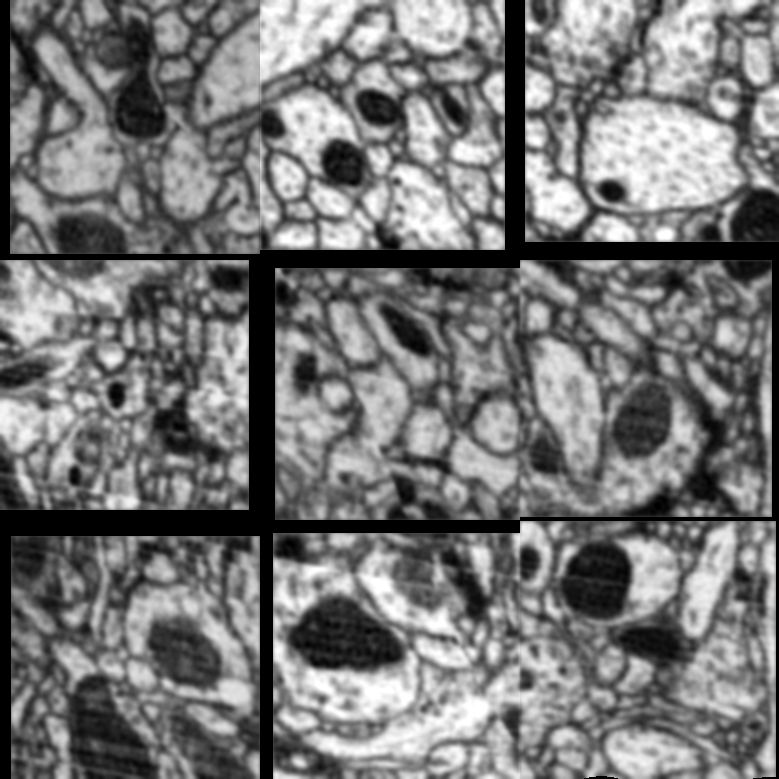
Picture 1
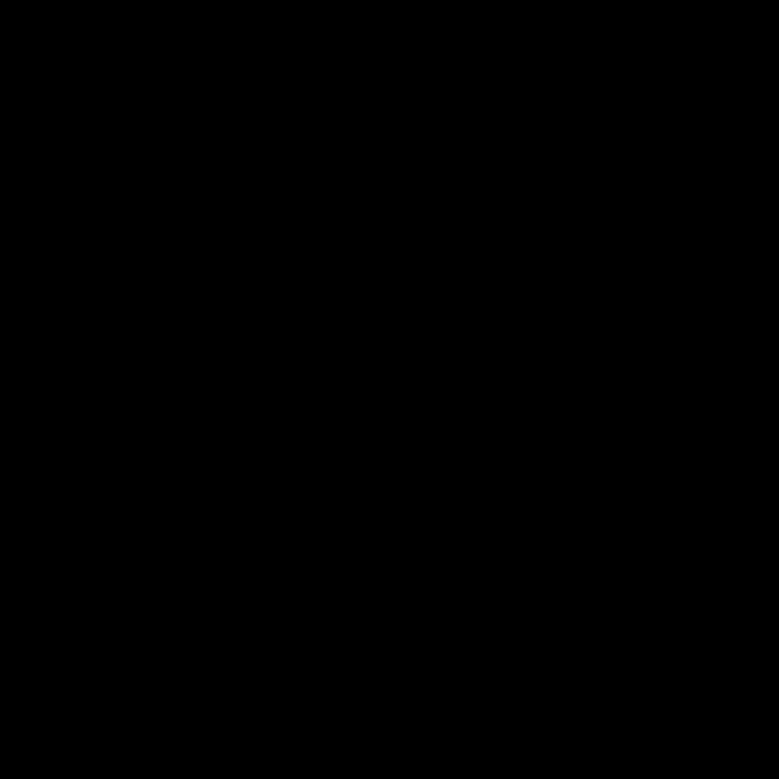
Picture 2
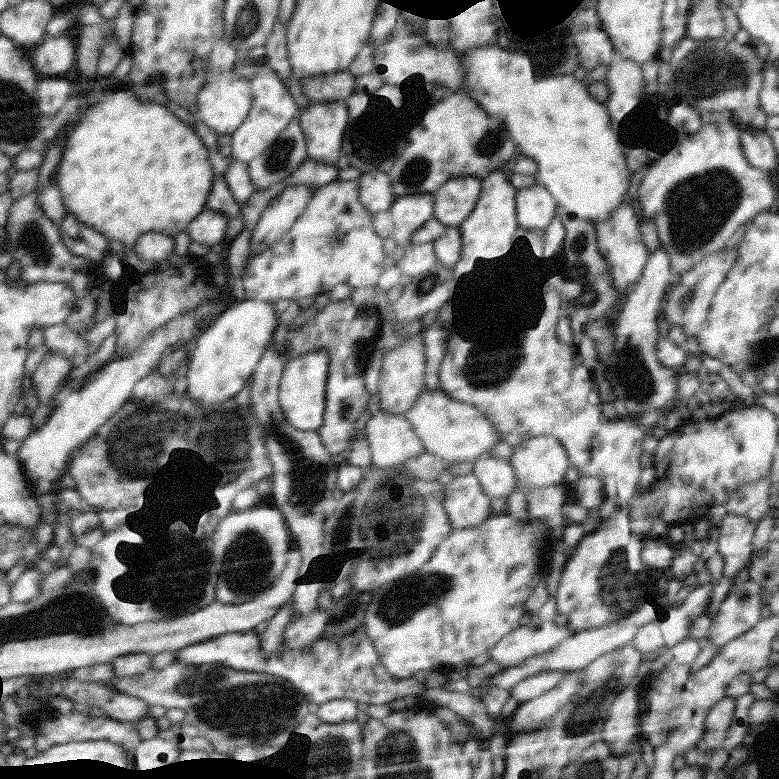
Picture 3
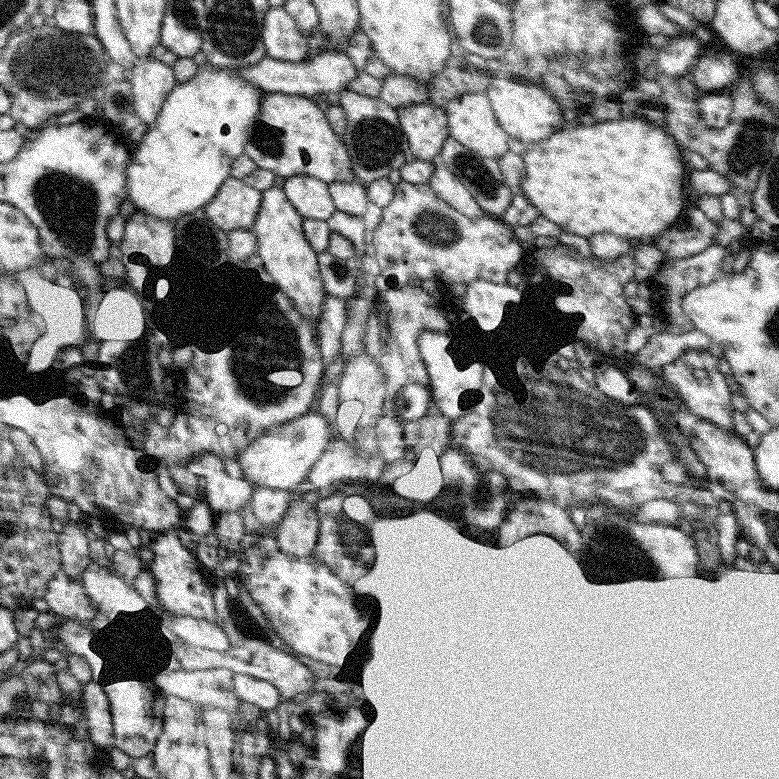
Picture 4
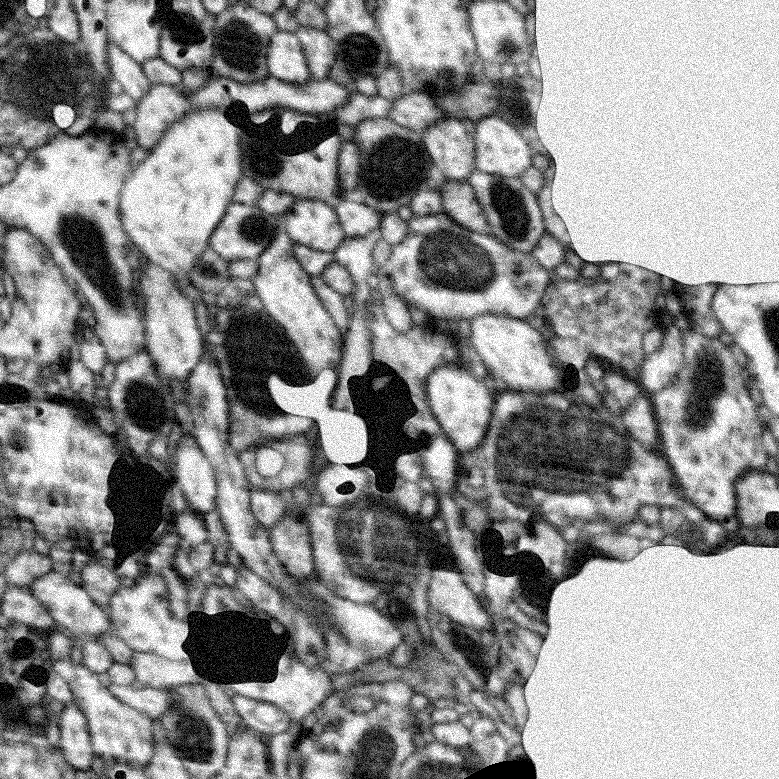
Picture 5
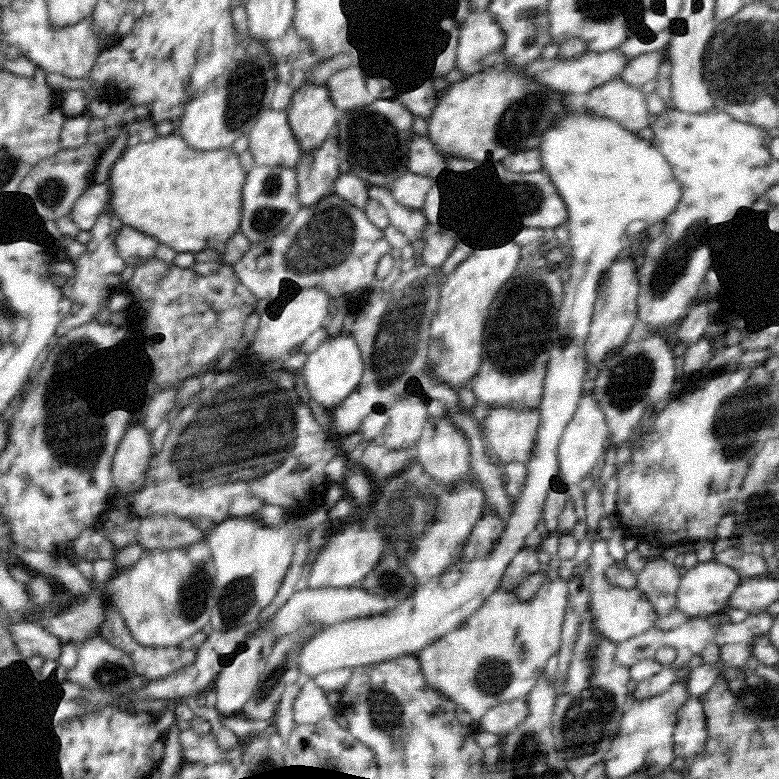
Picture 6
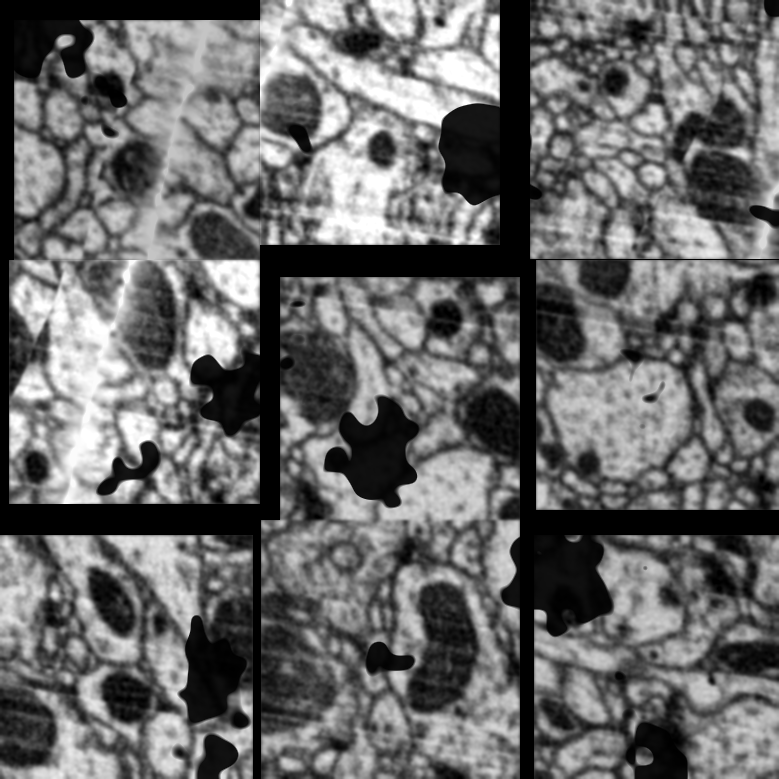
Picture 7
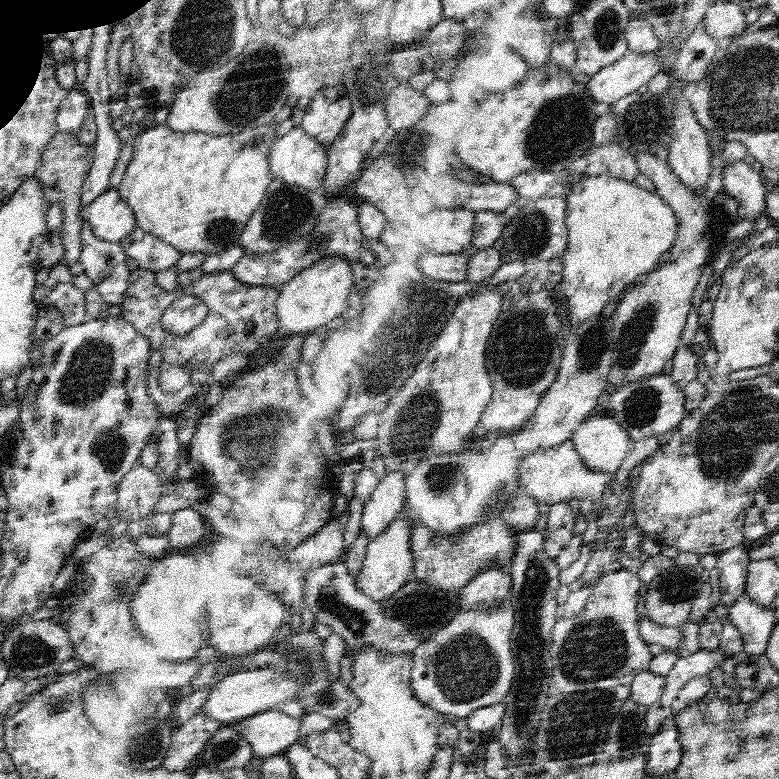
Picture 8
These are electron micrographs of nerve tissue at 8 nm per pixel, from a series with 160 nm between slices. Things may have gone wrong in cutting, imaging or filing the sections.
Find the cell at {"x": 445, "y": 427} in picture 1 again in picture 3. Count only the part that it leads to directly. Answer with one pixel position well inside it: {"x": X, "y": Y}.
{"x": 390, "y": 440}

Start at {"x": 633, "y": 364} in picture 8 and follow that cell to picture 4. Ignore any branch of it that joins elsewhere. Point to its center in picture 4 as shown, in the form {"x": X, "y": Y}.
{"x": 71, "y": 177}

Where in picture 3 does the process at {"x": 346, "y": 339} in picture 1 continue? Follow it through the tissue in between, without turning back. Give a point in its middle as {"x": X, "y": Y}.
{"x": 402, "y": 374}

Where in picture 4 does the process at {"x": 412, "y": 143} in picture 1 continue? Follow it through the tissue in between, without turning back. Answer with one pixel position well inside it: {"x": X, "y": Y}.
{"x": 426, "y": 126}

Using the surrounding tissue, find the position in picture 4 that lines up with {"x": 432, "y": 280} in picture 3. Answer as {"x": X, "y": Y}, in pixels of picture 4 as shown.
{"x": 337, "y": 271}

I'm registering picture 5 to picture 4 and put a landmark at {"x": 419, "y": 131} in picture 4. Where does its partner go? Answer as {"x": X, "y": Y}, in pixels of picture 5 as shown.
{"x": 444, "y": 153}

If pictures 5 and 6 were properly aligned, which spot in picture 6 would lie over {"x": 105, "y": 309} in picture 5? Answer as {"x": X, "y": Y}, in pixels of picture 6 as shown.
{"x": 684, "y": 271}

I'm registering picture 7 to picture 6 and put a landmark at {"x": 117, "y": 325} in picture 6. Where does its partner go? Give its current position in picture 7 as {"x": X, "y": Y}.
{"x": 417, "y": 571}

